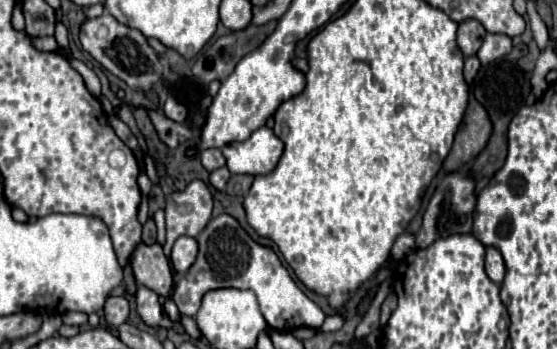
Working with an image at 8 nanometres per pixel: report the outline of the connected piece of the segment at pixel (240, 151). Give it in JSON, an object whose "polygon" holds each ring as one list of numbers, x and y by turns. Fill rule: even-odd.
{"polygon":[[263,126,255,130,247,140,243,142,231,142,221,148,227,168,231,174,269,174,281,154,283,154,283,142,273,134,271,128]]}

